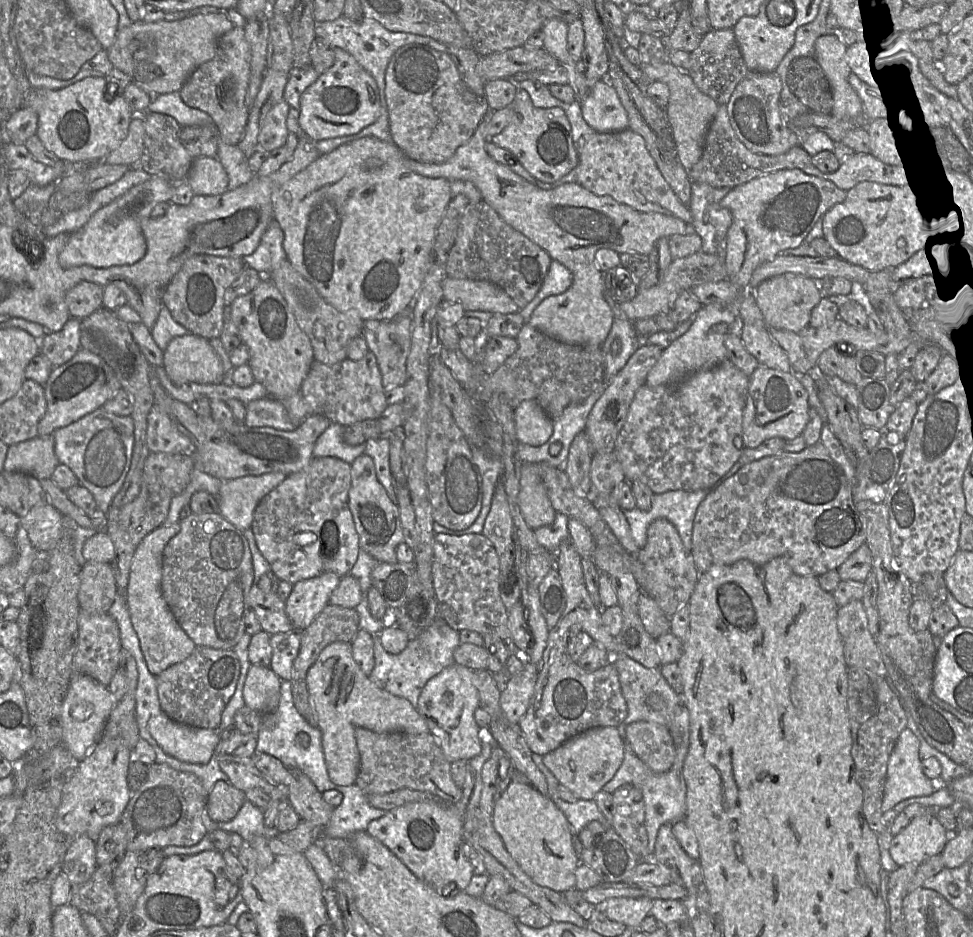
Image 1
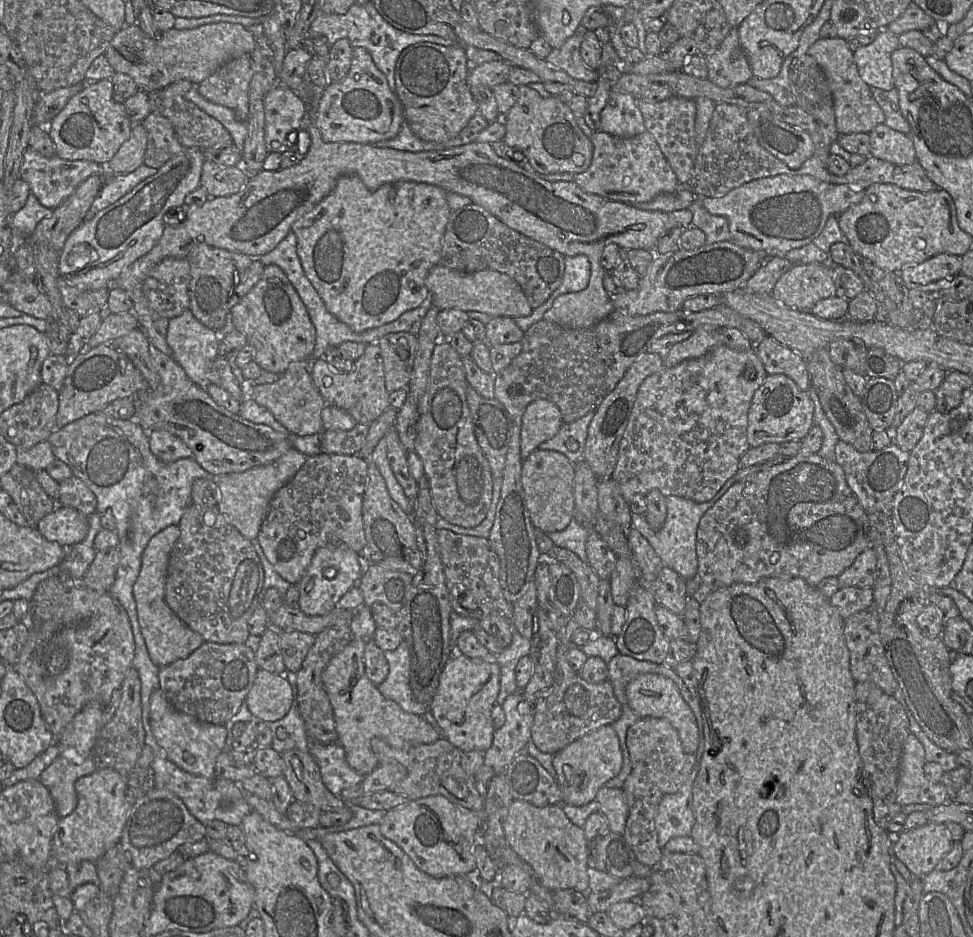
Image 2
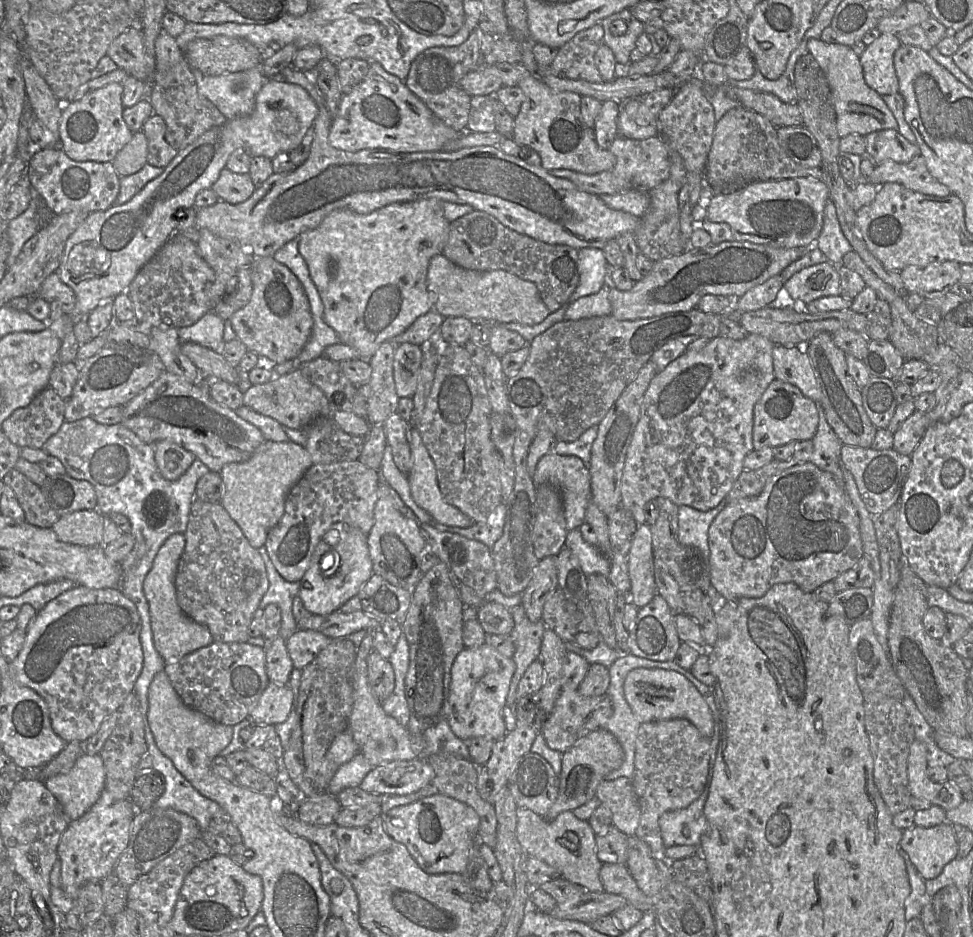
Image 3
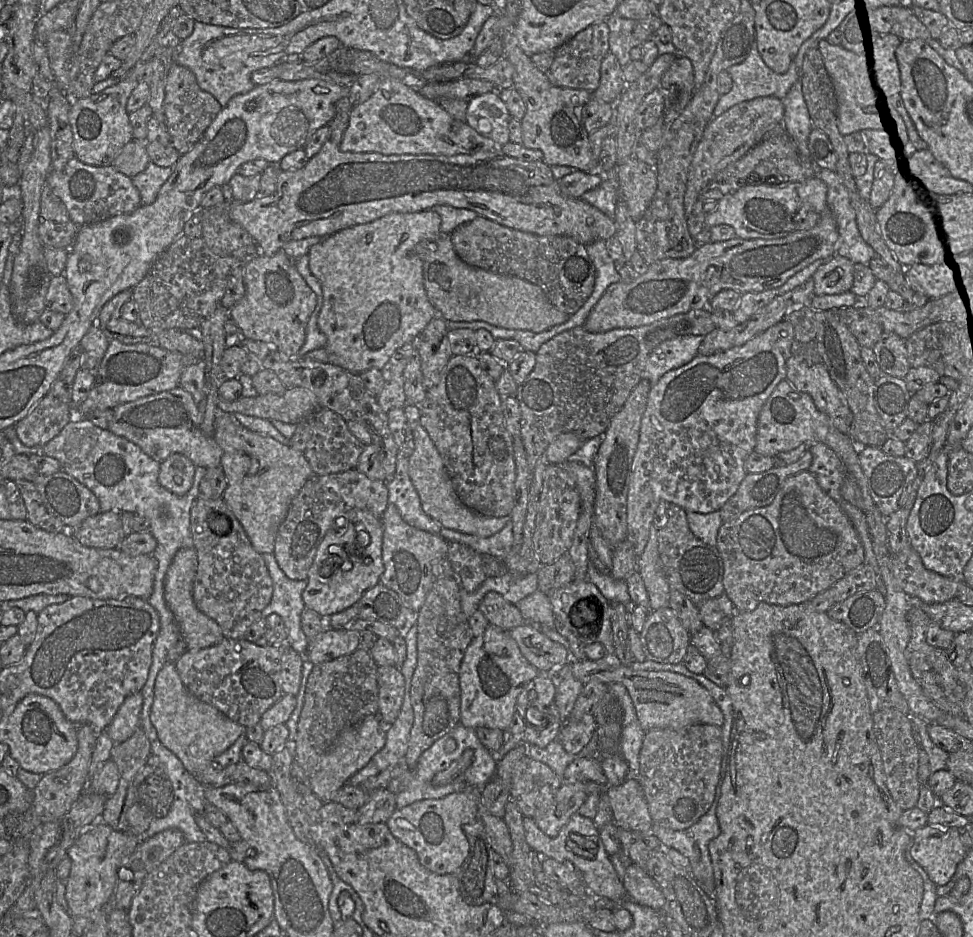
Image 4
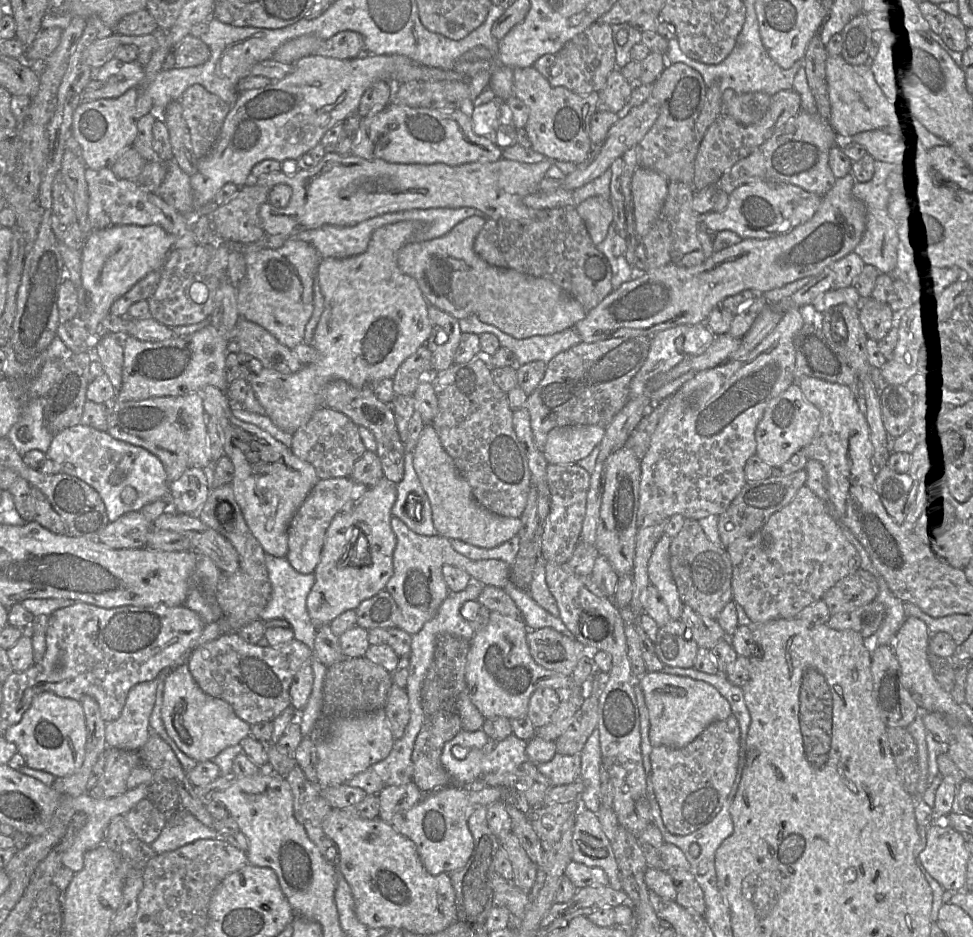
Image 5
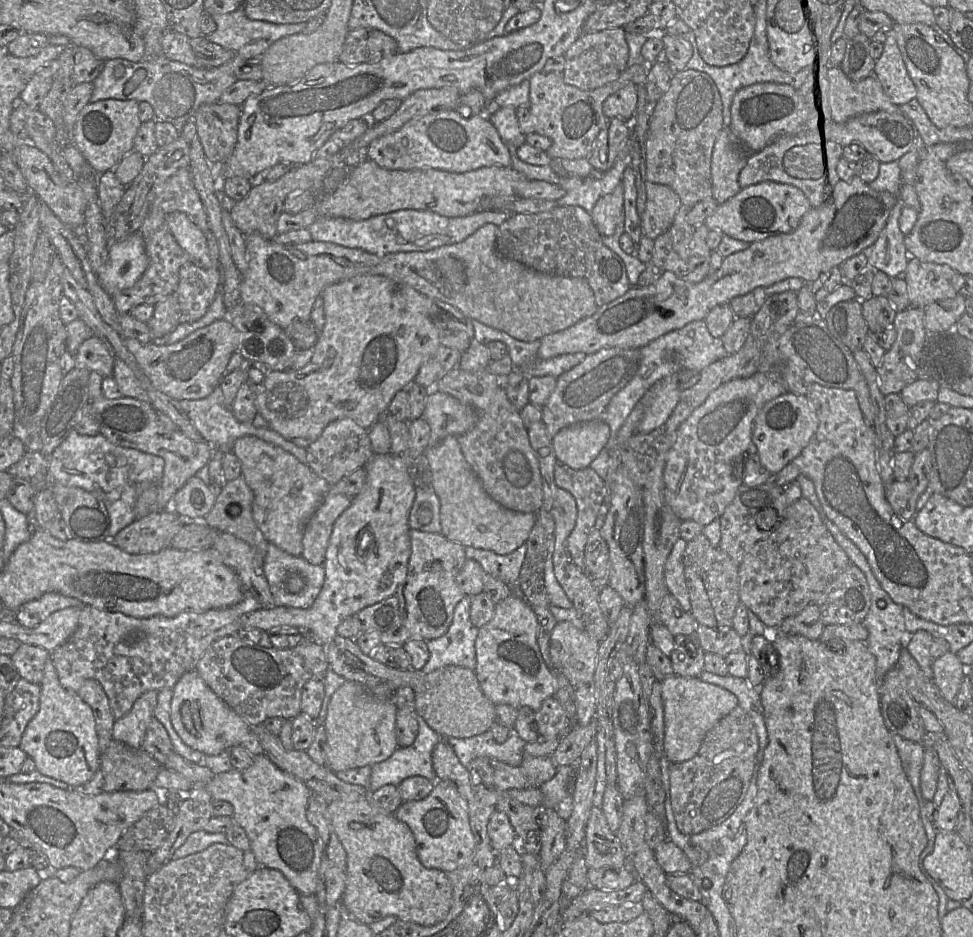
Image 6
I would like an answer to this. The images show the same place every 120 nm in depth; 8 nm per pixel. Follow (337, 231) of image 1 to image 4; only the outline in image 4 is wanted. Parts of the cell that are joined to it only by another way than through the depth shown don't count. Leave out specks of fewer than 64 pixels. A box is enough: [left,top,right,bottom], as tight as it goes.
[308,210,441,374]

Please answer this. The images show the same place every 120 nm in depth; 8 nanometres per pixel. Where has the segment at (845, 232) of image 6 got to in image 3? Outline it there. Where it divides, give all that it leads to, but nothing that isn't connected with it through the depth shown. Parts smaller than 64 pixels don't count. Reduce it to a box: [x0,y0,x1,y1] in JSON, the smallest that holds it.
[609,241,810,320]

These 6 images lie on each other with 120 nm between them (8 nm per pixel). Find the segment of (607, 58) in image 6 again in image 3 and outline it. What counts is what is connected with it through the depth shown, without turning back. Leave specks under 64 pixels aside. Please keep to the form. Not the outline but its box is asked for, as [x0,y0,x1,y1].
[549,23,604,83]

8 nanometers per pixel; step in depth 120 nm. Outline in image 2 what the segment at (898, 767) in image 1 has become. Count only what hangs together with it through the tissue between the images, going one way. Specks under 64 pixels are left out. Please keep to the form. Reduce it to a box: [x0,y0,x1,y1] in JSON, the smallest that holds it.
[897,733,949,807]

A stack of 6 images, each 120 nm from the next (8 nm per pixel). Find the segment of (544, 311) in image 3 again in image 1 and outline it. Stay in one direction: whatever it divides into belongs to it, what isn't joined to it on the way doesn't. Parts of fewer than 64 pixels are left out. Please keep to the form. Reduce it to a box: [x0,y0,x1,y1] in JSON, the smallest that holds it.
[442,276,520,314]

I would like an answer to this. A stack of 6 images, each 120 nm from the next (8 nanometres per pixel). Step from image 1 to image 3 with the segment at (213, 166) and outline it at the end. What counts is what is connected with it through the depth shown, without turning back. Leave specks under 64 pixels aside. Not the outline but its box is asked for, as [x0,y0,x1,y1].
[211,168,256,205]

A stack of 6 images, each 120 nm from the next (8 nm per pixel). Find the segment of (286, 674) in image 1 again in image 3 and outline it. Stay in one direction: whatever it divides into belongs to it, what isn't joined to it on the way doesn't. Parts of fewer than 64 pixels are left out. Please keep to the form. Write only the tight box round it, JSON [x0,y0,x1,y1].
[286,630,331,669]

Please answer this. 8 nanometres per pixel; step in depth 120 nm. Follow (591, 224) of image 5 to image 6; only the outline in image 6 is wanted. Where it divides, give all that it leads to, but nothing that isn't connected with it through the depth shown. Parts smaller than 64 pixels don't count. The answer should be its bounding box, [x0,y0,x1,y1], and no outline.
[590,185,623,237]

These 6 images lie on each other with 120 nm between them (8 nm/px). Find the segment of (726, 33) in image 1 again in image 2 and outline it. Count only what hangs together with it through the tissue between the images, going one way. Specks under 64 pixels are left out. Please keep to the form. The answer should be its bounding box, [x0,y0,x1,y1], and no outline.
[705,28,753,88]

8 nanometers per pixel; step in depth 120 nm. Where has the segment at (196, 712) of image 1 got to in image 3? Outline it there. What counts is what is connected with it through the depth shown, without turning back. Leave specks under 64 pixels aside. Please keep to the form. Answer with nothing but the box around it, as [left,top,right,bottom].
[164,641,270,726]

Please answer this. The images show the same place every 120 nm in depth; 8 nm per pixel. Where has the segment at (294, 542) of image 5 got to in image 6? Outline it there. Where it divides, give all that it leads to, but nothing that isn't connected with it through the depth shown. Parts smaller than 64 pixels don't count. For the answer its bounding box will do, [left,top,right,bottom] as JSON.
[302,493,352,565]

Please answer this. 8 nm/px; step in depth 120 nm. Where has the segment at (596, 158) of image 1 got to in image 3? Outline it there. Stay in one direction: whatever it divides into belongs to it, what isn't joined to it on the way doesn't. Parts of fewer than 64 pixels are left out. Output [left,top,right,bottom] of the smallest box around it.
[570,135,669,195]

